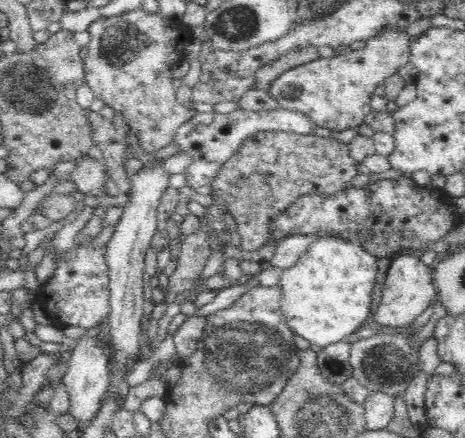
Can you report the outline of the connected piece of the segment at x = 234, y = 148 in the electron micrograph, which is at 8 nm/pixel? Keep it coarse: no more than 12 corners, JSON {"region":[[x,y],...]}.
{"region":[[285,108],[197,112],[174,143],[194,160],[189,187],[211,184],[258,131],[313,133]]}

